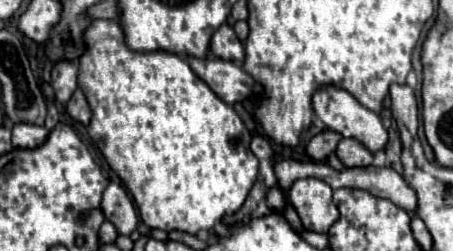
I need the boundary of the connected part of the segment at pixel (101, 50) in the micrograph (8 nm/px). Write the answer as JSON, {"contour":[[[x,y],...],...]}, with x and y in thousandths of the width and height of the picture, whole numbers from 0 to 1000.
{"contour":[[[205,76],[201,100],[188,124],[188,171],[192,171],[192,203],[188,227],[179,227],[179,267],[174,267],[174,347],[183,355],[192,410],[205,442],[201,466],[201,498],[196,498],[196,546],[214,570],[219,602],[232,618],[241,665],[258,689],[258,705],[272,721],[274,741],[307,841],[311,880],[329,904],[329,912],[355,912],[355,920],[408,920],[408,928],[439,928],[439,920],[466,920],[475,904],[475,888],[483,888],[492,865],[514,857],[532,833],[532,817],[545,793],[545,769],[558,745],[558,721],[572,689],[572,641],[567,625],[554,610],[550,594],[550,562],[554,538],[545,522],[545,506],[536,498],[536,482],[528,474],[528,458],[514,442],[510,418],[492,410],[413,259],[413,243],[400,219],[386,211],[369,211],[369,203],[329,203],[329,211],[311,211],[311,203],[289,203],[280,195],[276,163],[272,163],[272,124],[263,84],[254,76]]]}

